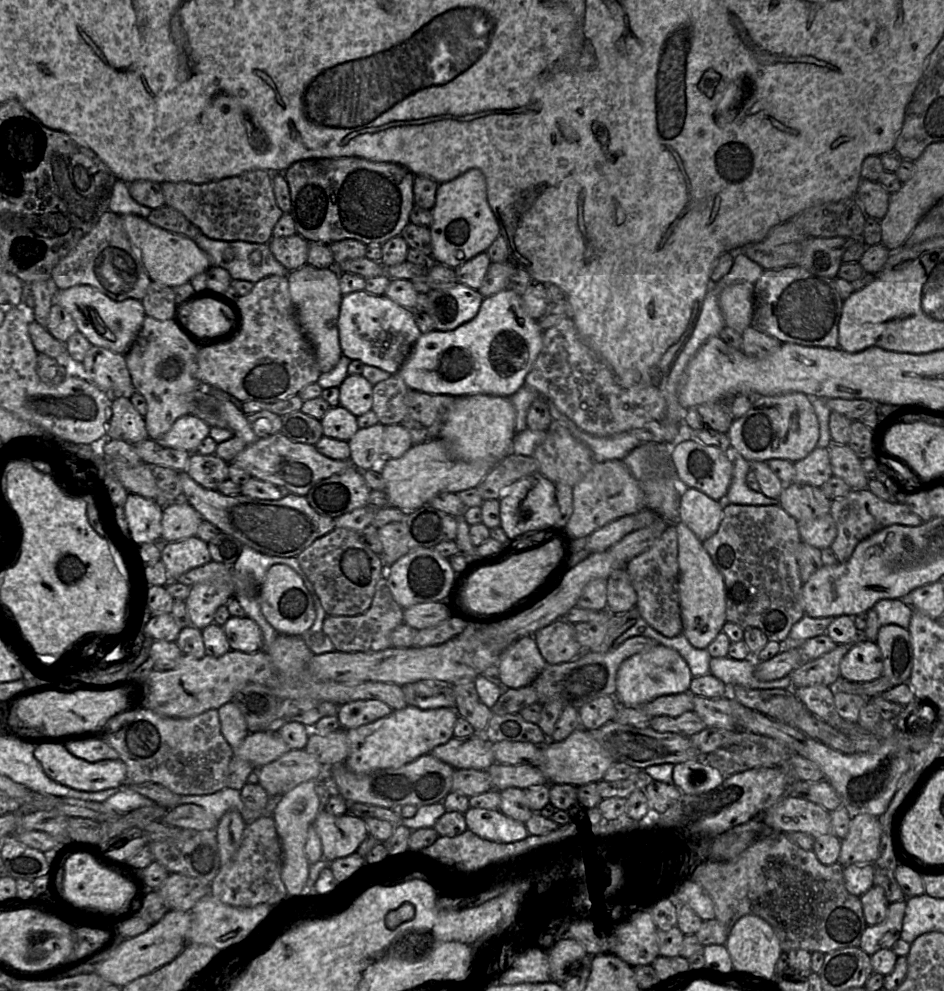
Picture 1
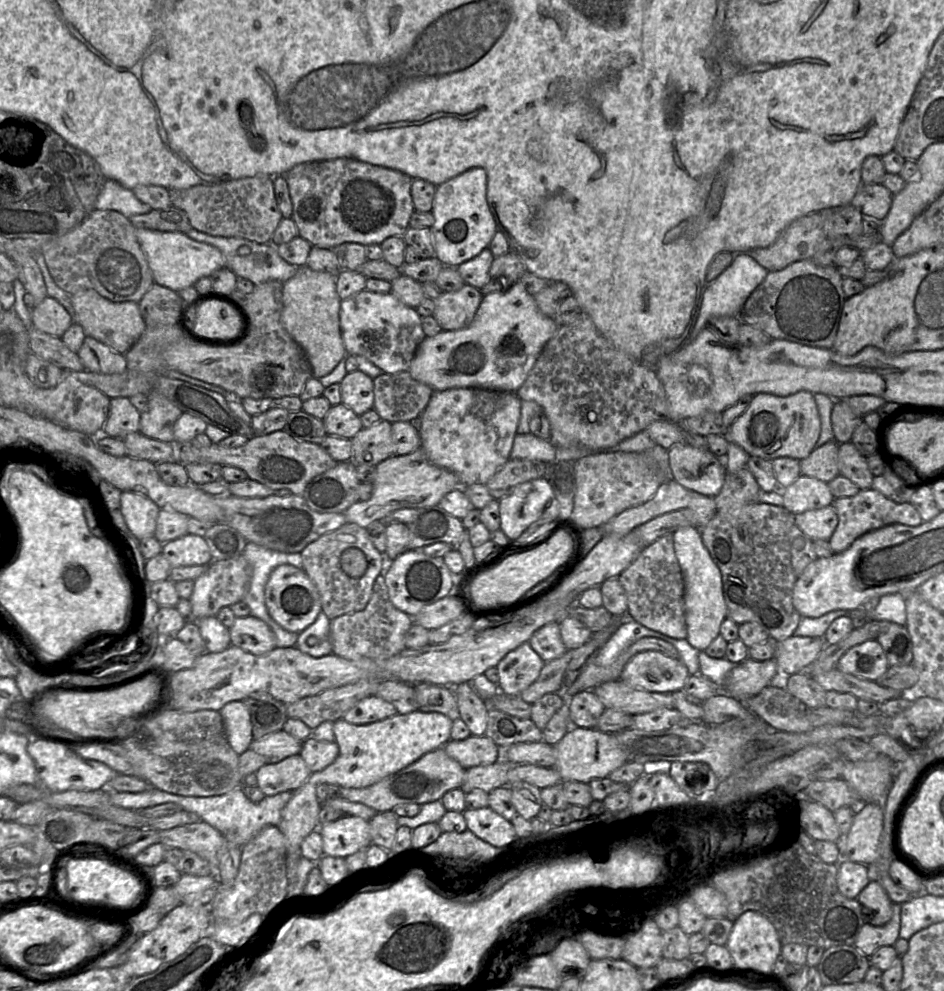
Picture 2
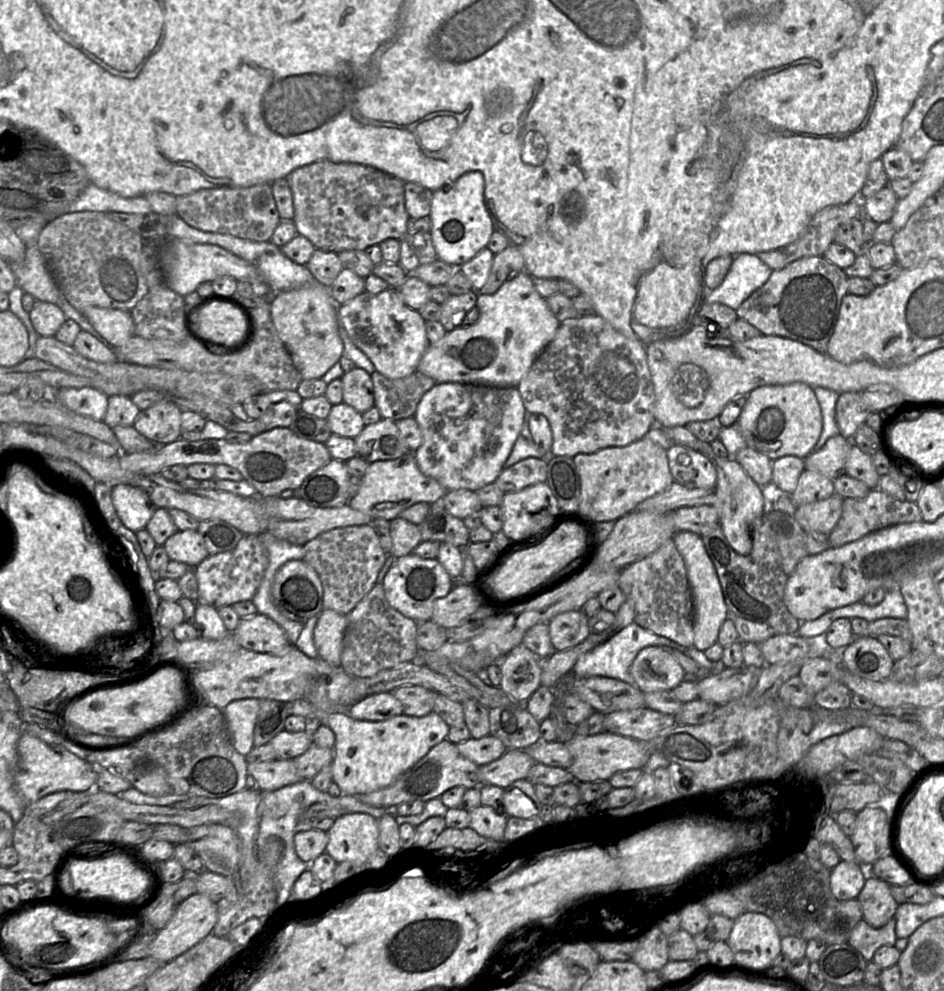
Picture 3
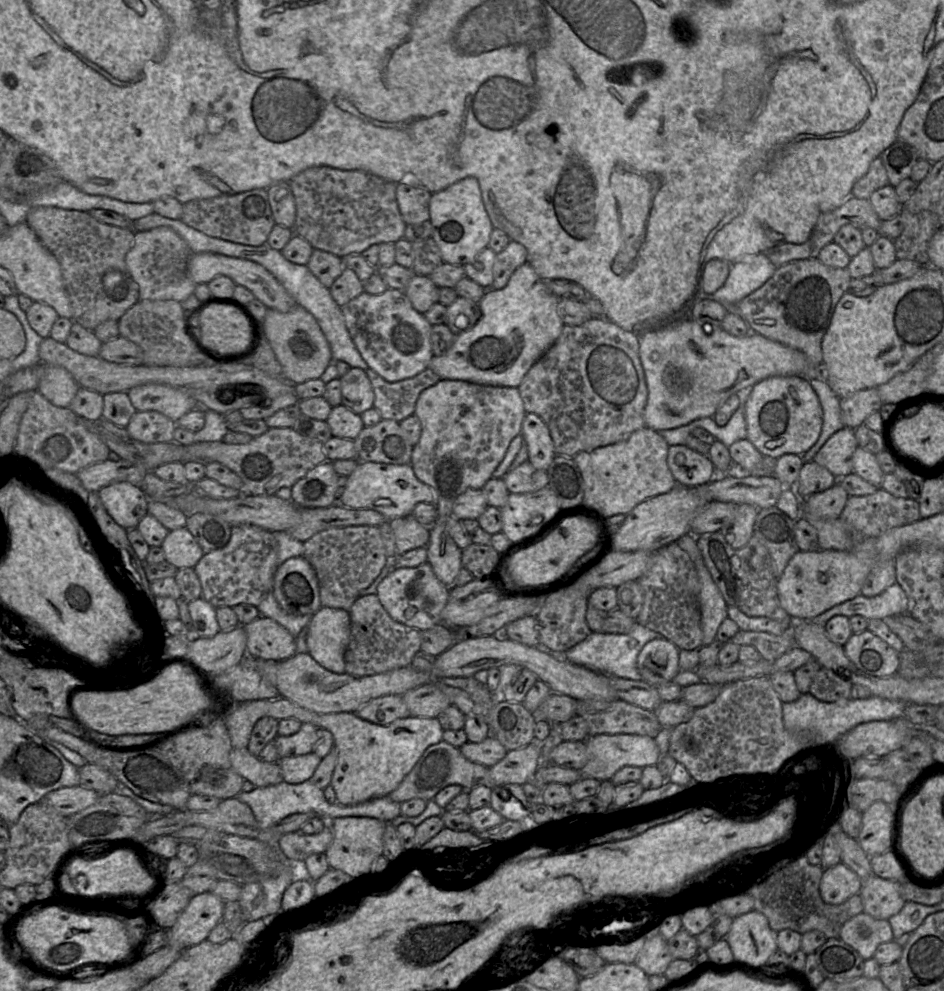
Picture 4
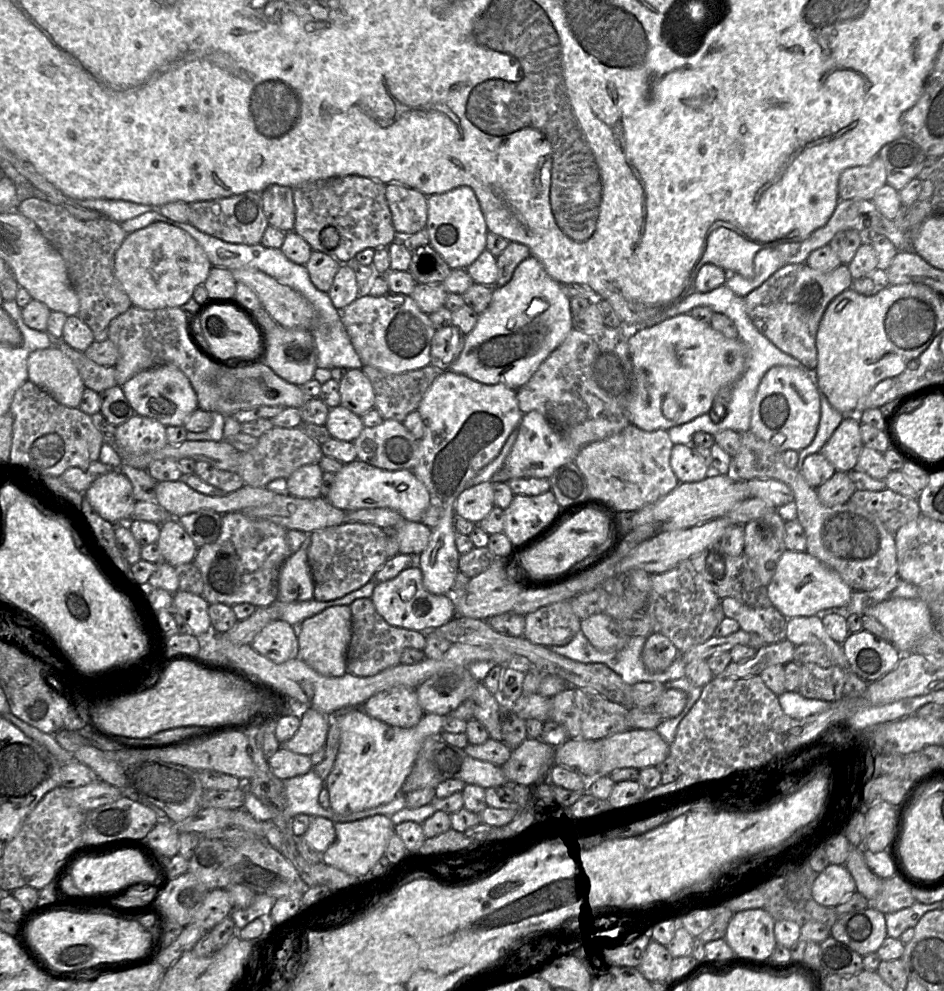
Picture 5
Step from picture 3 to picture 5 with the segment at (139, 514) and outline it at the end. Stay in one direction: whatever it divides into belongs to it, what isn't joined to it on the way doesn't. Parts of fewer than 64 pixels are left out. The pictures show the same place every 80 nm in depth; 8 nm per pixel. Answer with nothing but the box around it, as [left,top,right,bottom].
[84,470,136,524]

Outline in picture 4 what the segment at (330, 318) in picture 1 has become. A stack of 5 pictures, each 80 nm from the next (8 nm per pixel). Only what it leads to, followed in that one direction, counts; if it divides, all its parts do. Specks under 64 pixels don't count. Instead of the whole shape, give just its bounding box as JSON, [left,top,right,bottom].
[263,305,332,385]

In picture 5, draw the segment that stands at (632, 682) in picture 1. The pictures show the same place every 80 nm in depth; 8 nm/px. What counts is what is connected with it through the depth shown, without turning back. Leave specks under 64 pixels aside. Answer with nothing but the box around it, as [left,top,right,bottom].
[641,632,678,673]

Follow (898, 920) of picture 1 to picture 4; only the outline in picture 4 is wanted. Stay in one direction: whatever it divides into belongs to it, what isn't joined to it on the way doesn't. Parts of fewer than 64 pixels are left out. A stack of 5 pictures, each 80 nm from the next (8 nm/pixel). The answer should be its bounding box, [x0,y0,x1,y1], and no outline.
[839,912,894,960]

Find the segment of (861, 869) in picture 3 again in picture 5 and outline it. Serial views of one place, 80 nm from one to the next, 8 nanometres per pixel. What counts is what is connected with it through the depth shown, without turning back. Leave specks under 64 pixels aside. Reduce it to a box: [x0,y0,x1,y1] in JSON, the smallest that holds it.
[812,864,855,906]

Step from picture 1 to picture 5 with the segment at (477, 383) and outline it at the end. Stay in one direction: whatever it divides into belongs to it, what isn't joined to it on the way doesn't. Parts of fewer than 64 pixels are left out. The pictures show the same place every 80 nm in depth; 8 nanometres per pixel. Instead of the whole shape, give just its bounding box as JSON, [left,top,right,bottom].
[448,255,573,391]

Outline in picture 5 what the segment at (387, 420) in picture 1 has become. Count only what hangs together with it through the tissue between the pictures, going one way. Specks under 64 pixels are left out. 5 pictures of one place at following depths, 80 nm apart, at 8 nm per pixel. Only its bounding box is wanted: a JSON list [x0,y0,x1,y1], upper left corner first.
[362,364,442,422]

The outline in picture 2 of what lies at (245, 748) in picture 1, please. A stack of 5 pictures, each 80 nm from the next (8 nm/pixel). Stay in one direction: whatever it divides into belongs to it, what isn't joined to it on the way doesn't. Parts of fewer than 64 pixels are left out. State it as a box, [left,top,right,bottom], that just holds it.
[249,730,302,763]

